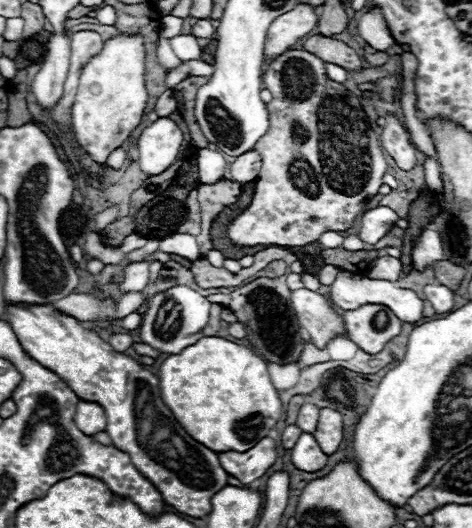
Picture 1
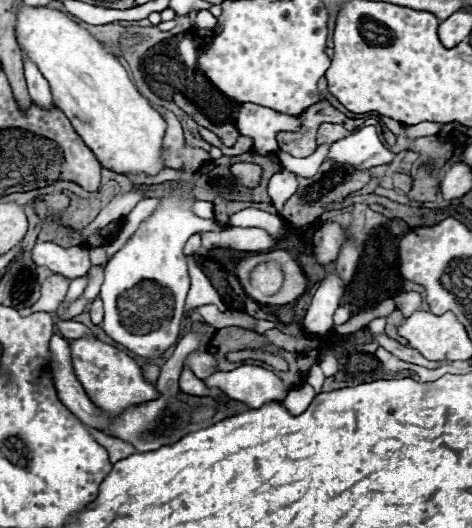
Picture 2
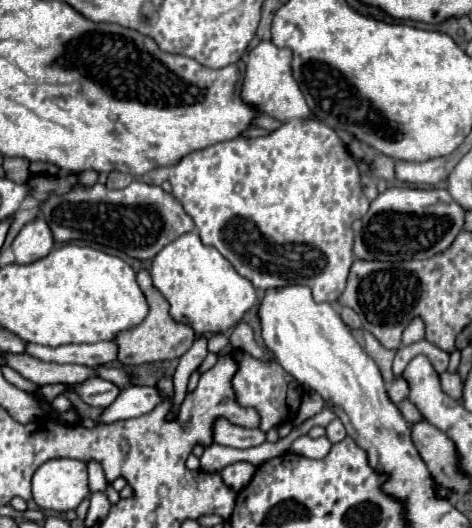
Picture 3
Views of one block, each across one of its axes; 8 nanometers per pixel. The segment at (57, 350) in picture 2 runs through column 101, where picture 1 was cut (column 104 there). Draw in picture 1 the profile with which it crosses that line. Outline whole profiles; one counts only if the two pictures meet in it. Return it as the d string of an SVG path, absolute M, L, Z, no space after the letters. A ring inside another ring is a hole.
M80 400L78 406L76 406L74 422L84 434L92 436L92 434L102 432L106 428L106 412L98 402Z

